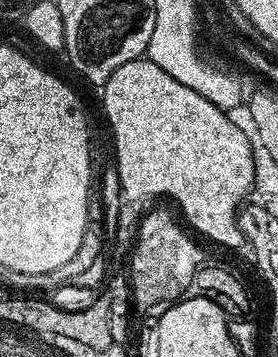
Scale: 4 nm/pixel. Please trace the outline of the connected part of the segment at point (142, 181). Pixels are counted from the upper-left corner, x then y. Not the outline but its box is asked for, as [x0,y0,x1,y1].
[101,58,254,247]

